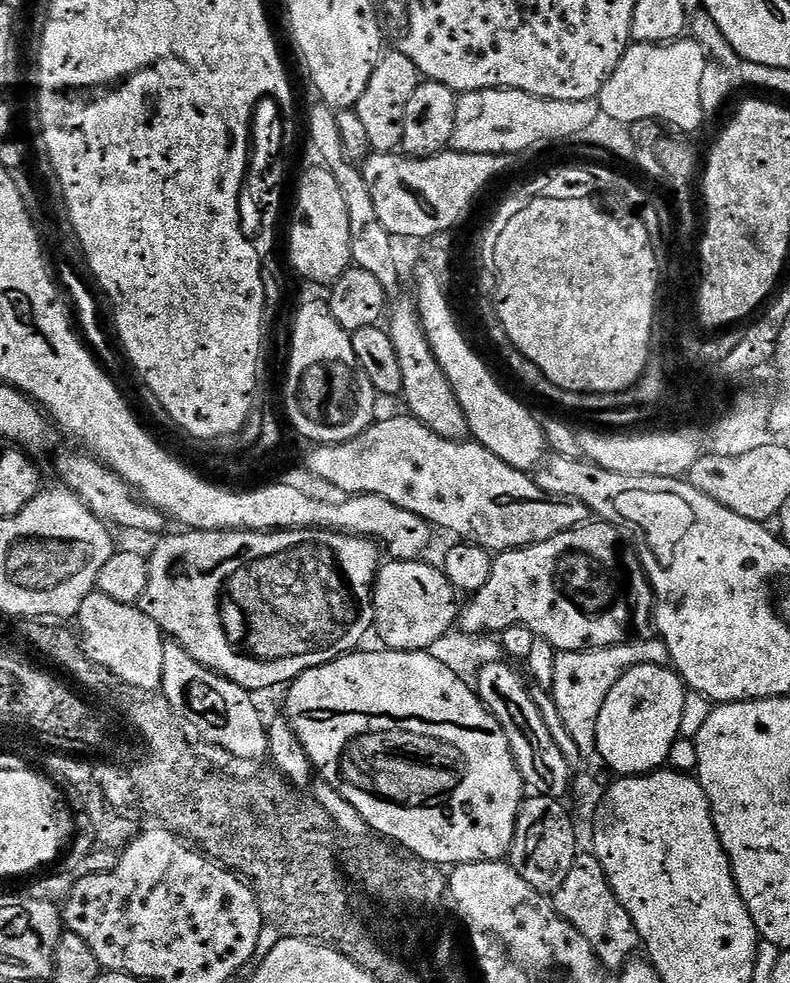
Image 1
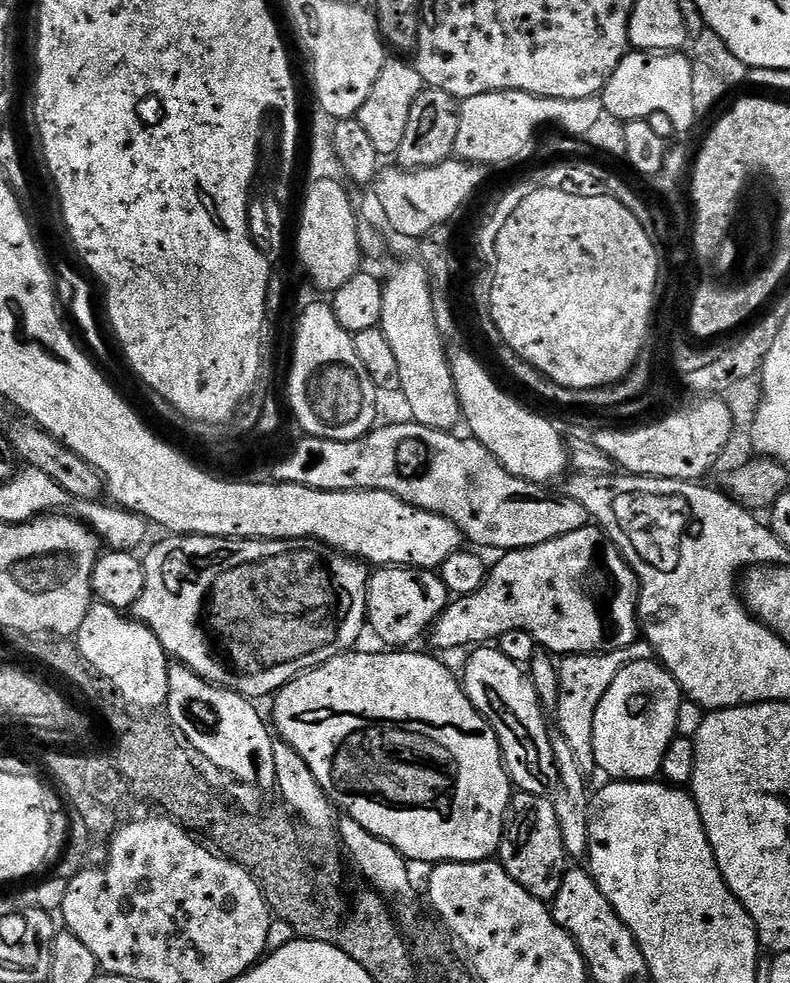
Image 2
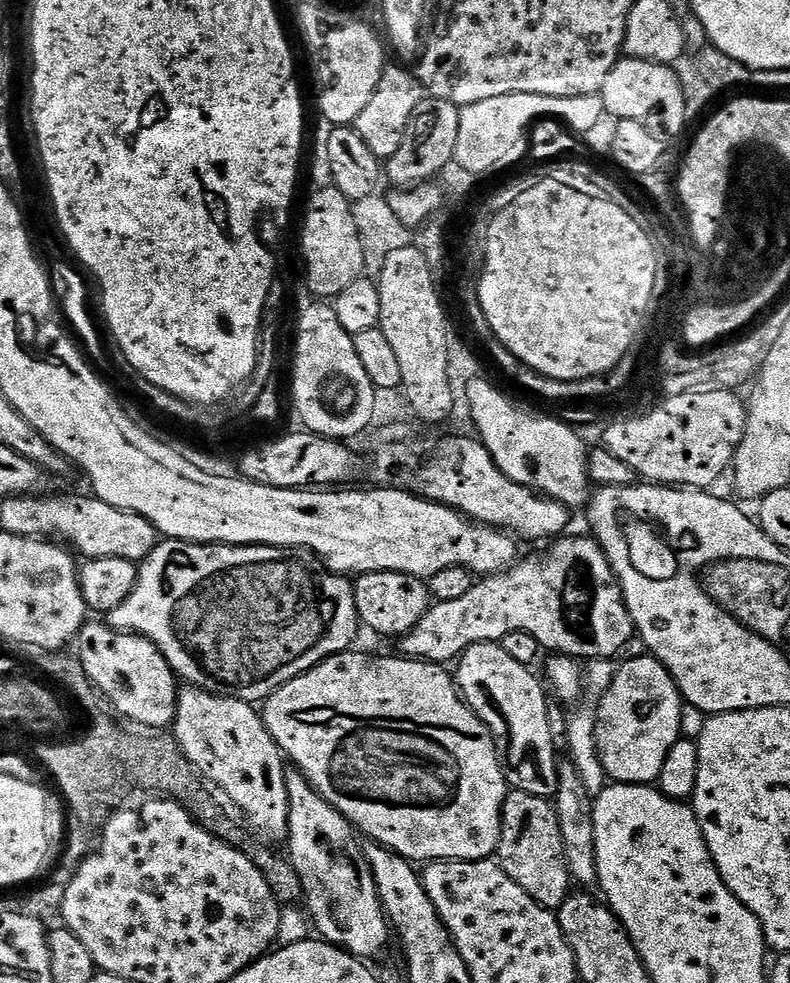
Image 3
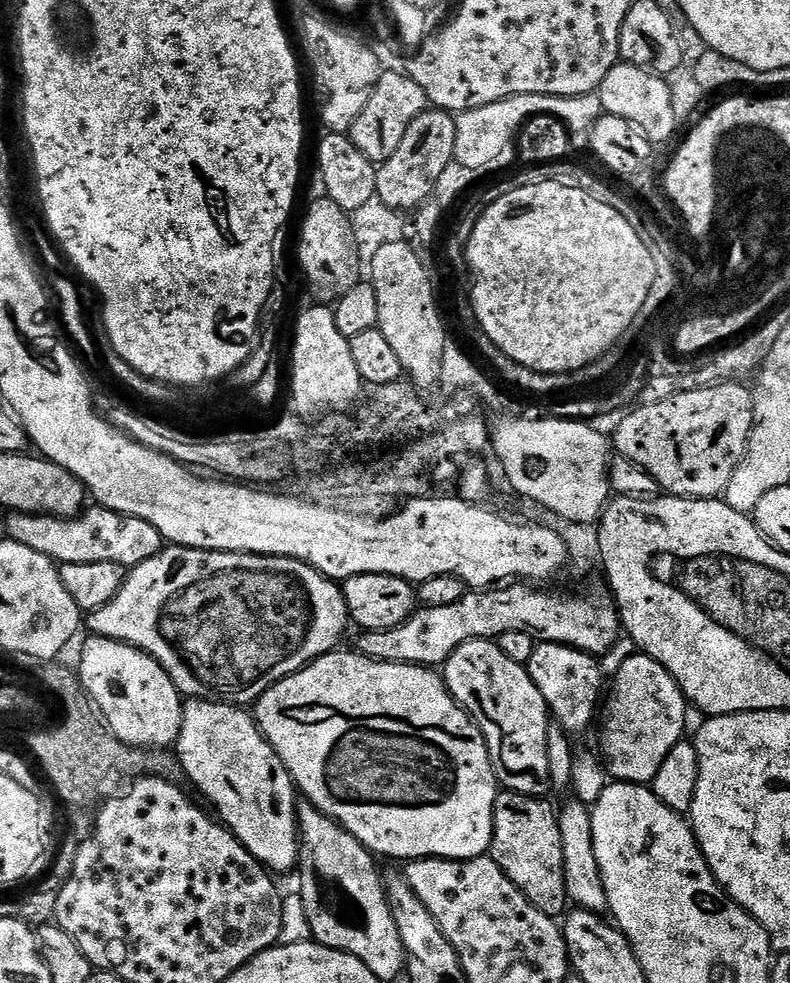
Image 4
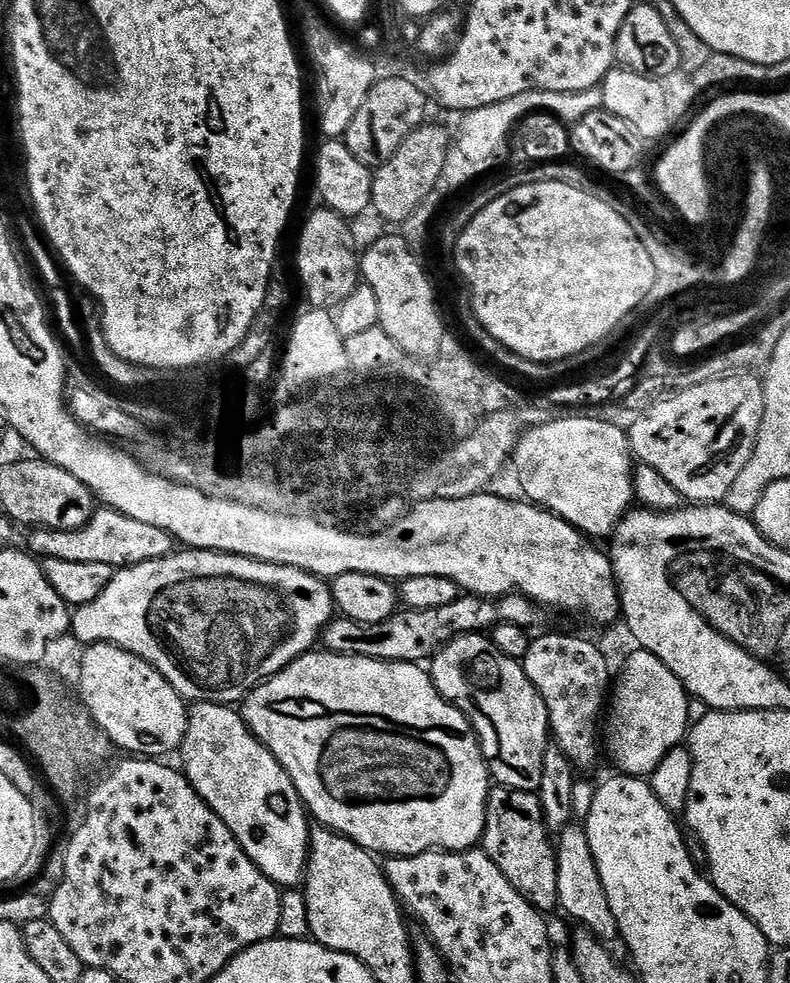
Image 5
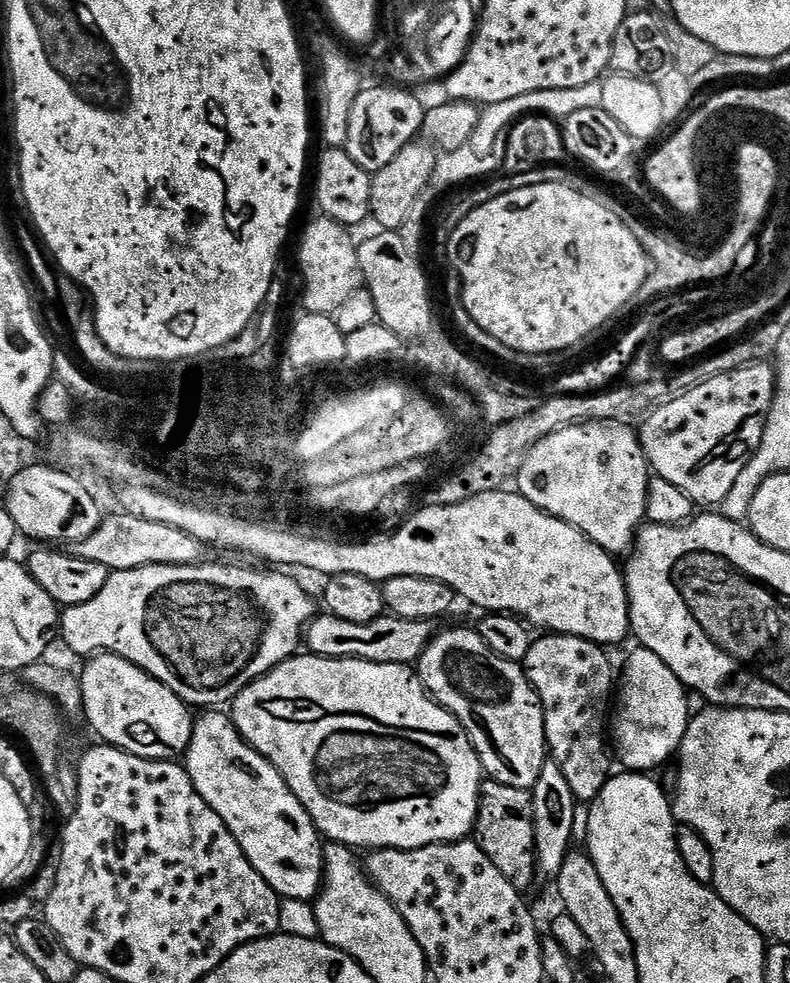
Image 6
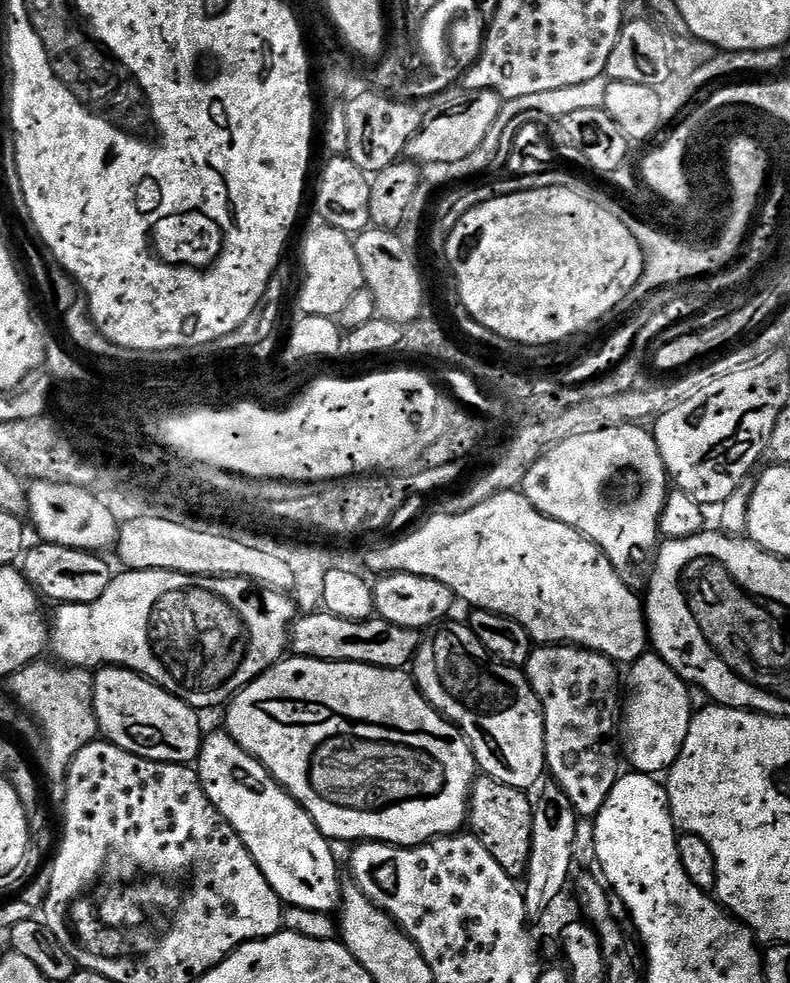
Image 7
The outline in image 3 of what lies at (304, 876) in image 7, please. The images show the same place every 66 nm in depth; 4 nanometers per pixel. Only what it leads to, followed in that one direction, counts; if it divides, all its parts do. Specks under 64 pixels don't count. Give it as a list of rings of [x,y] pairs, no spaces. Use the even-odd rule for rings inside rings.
[[[181,687],[176,694],[174,735],[190,763],[209,781],[212,779],[244,811],[254,831],[261,832],[268,840],[283,841],[288,835],[288,795],[284,777],[286,760],[266,730],[263,715],[252,708],[255,707],[247,700],[235,700],[232,696],[208,692],[205,688]]]

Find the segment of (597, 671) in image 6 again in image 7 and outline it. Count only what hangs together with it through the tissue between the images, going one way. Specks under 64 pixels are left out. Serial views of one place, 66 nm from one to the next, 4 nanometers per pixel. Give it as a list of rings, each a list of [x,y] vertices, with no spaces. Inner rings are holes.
[[[570,644],[533,647],[526,665],[528,681],[544,715],[544,758],[547,771],[567,798],[570,798],[580,818],[596,817],[622,772],[622,760],[618,755],[617,745],[615,744],[615,748],[608,744],[612,731],[617,731],[622,713],[622,676],[616,671],[617,665],[609,656]]]

